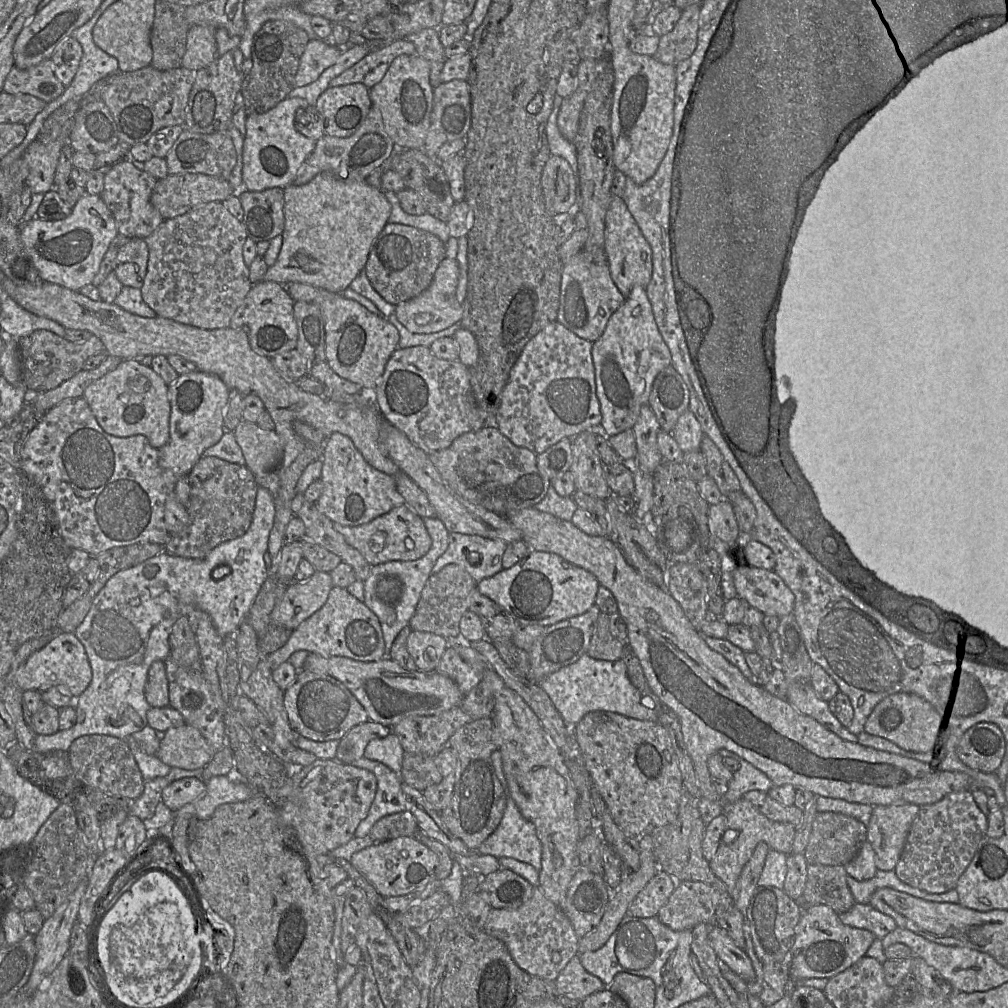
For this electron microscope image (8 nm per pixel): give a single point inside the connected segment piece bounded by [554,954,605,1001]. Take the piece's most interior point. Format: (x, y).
(573, 980)

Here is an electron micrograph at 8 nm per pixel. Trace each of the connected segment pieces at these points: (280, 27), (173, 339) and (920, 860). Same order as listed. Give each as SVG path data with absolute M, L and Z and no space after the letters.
M269 20L262 25L251 47L251 71L243 76L240 90L248 114L267 112L288 98L291 90L296 87L295 76L309 40L308 34L290 21Z
M8 278L2 281L2 287L6 293L25 310L41 317L52 319L62 325L65 329L87 330L97 336L104 344L108 355L116 356L121 360L138 359L143 356L156 355L178 355L184 359L193 362L199 371L213 374L219 377L232 393L240 393L244 397L255 395L260 398L274 422L274 431L280 438L284 454L279 466L279 490L275 496L274 523L269 534L267 553L269 554L271 565L267 569L272 573L275 564L280 556L283 544L283 535L287 524L293 517L291 510L291 501L296 495L296 484L303 473L304 469L312 462L321 459L321 449L310 447L305 444L294 432L293 422L302 421L325 435L325 442L334 432L348 436L354 443L355 447L363 455L364 459L374 468L396 476L400 469L396 463L388 456L381 445L380 422L383 417L377 406L372 402L373 396L367 398L371 402L370 406L350 405L346 403L332 401L324 396L318 396L303 392L297 383L291 382L283 377L273 366L271 359L255 353L248 341L245 331L242 329L233 329L231 327L218 329L202 329L195 326L183 324L172 319L156 316L155 318L144 318L132 314L114 303L107 303L102 300L93 301L82 295L78 291L72 291L58 284L42 282L40 285L17 285Z
M970 790L951 793L934 804L919 807L894 871L911 887L930 894L942 894L955 889L978 844L987 836L987 816L977 806Z

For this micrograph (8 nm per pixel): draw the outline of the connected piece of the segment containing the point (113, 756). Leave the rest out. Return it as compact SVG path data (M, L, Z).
M102 734L83 735L72 742L67 754L74 775L82 785L129 800L143 793L145 780L126 741Z

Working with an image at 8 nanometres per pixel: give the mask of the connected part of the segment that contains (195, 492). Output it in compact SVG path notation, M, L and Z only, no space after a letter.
M210 456L201 457L187 477L190 485L186 508L189 522L181 532L170 535L164 550L173 556L202 559L217 545L247 532L252 522L258 486L246 465Z

